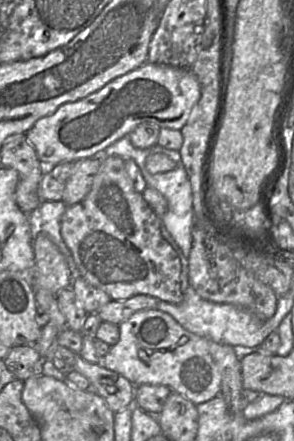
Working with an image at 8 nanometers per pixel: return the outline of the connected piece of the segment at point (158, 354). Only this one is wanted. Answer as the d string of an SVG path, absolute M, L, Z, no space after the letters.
M148 309L134 313L118 325L119 341L99 364L117 372L133 385L164 385L193 402L207 402L220 395L223 361L235 347L219 344L183 328L171 315Z

